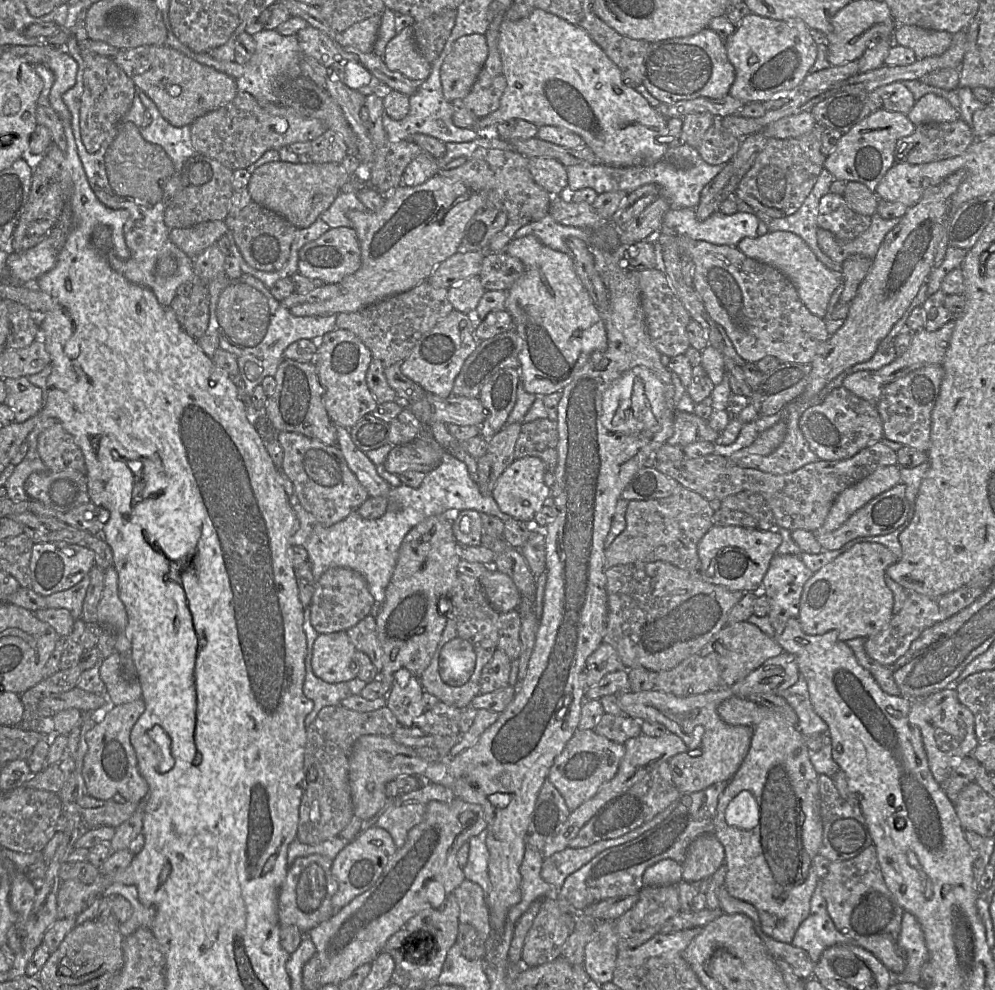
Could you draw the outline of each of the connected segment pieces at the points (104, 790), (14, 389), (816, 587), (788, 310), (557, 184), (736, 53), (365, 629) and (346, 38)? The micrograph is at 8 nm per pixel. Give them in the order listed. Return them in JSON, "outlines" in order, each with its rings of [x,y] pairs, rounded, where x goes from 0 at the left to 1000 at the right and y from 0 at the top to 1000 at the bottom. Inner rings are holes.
{"outlines":[[[[141,706],[113,712],[101,729],[86,740],[87,759],[84,764],[83,786],[86,802],[99,808],[115,808],[119,811],[140,811],[148,807],[150,795],[143,785],[134,754],[131,749],[132,737],[146,717]]],[[[27,381],[3,383],[6,393],[5,407],[15,417],[15,426],[24,426],[36,419],[44,410],[42,394]]],[[[864,547],[827,572],[811,586],[803,609],[802,627],[806,637],[813,641],[825,641],[841,637],[841,645],[847,648],[867,643],[872,644],[886,637],[894,628],[898,604],[889,588],[889,576],[902,568],[899,561],[888,551]]],[[[680,237],[684,259],[691,259],[697,266],[696,291],[703,298],[716,323],[725,329],[741,358],[753,367],[777,360],[784,367],[815,368],[820,358],[833,342],[828,322],[817,318],[805,304],[797,286],[782,272],[751,260],[740,248],[719,247]]],[[[553,159],[532,161],[532,173],[537,183],[556,198],[567,197],[571,189],[569,169]]],[[[755,12],[731,37],[729,45],[732,61],[739,70],[739,81],[733,95],[749,105],[795,96],[821,59],[821,44],[815,29],[801,18],[778,20]]],[[[370,621],[348,637],[360,658],[369,661],[380,680],[384,676],[385,657],[380,646],[378,624]]],[[[384,14],[359,22],[340,35],[338,41],[343,47],[356,47],[365,54],[374,54],[383,25]]]]}

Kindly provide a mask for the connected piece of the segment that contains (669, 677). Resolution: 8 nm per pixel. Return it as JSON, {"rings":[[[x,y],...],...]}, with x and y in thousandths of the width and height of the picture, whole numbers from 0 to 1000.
{"rings":[[[696,661],[670,678],[657,680],[657,696],[681,704],[710,700],[726,693],[719,665]]]}

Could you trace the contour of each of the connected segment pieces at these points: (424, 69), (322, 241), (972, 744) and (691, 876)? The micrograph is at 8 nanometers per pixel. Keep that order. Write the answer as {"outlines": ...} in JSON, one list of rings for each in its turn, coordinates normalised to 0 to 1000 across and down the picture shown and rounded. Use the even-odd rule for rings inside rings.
{"outlines":[[[[414,26],[406,28],[388,46],[384,59],[391,71],[401,73],[415,82],[428,81],[434,66],[420,52]]],[[[355,229],[332,230],[320,241],[307,246],[299,257],[299,275],[312,282],[326,286],[342,286],[363,269],[363,254]]],[[[960,696],[945,697],[931,705],[918,707],[913,724],[916,732],[921,734],[926,741],[934,776],[943,792],[951,788],[960,770],[969,765],[976,764],[980,756],[984,753],[980,742],[979,722],[972,714],[965,710]]],[[[717,842],[704,843],[692,854],[684,872],[684,888],[691,892],[713,889],[728,870],[728,857],[721,845]]]]}

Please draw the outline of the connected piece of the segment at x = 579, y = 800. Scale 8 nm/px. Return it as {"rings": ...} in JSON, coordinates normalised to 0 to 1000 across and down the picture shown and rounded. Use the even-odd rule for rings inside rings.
{"rings":[[[596,736],[580,737],[566,759],[558,766],[551,786],[575,820],[595,806],[608,790],[619,783],[627,762],[627,752],[601,742]]]}

